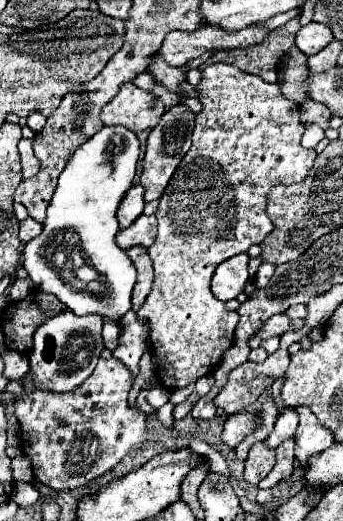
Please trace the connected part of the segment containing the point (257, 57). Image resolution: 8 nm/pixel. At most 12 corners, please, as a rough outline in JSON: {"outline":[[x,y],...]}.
{"outline":[[299,20],[271,30],[251,48],[215,52],[243,72],[277,82],[277,66],[291,48]]}

